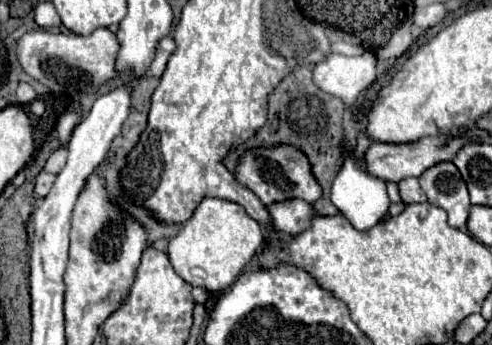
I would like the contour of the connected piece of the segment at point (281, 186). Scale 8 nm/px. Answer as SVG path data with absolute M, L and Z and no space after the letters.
M271 147L271 149L253 149L247 151L237 167L237 181L249 187L263 203L277 203L289 199L303 199L315 203L321 197L321 187L309 171L309 161L295 147Z

